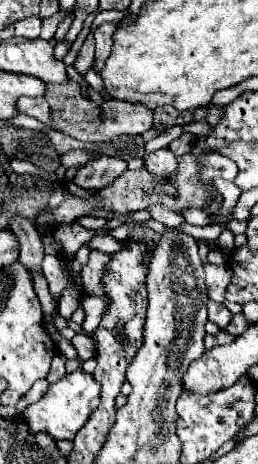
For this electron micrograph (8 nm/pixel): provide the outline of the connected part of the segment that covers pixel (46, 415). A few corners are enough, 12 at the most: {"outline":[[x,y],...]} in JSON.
{"outline":[[82,369],[26,409],[30,431],[74,439],[100,403]]}

